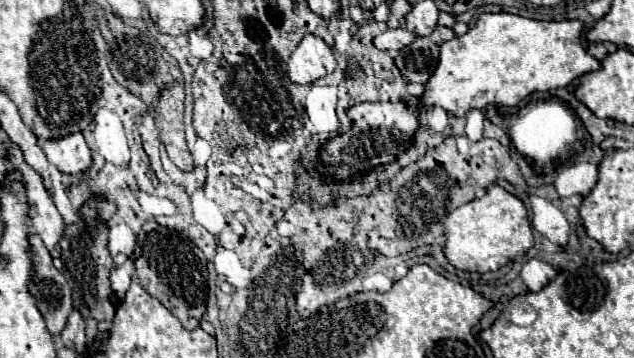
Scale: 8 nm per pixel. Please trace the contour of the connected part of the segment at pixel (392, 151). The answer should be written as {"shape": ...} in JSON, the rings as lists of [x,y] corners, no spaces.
{"shape":[[[364,102],[348,108],[346,112],[354,120],[352,128],[328,140],[320,152],[320,172],[334,180],[346,180],[352,178],[354,172],[392,162],[406,146],[410,146],[418,128],[416,112],[402,102]]]}

